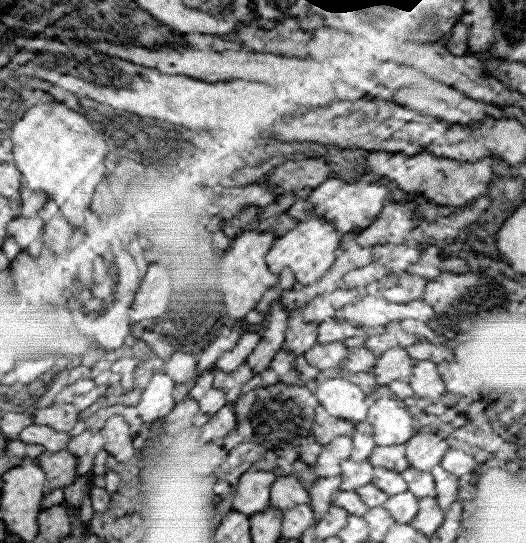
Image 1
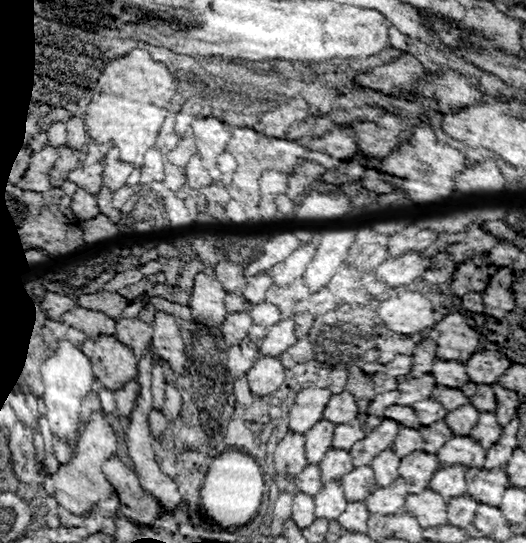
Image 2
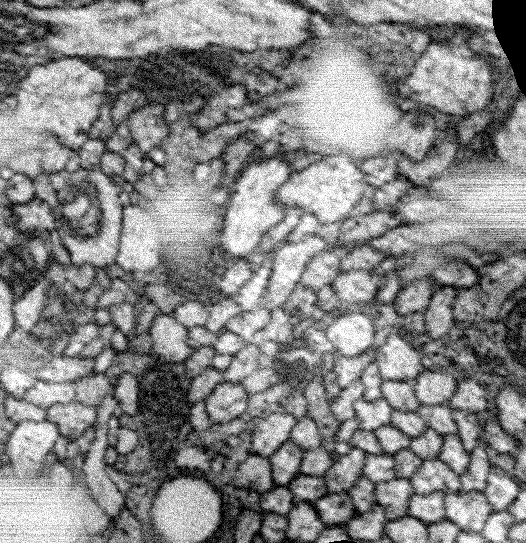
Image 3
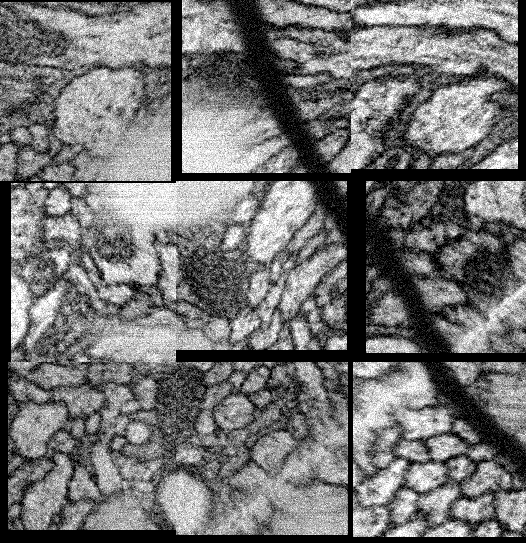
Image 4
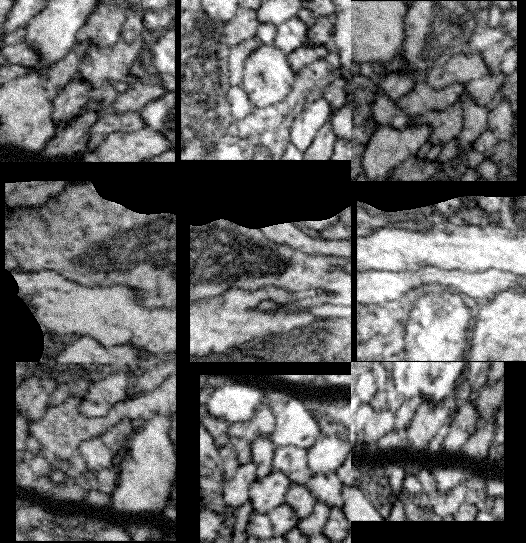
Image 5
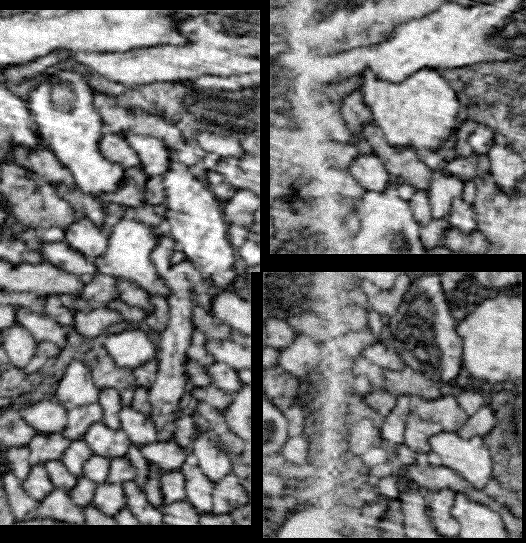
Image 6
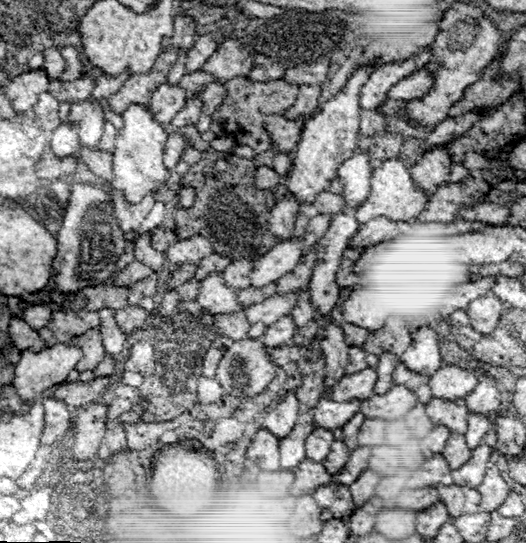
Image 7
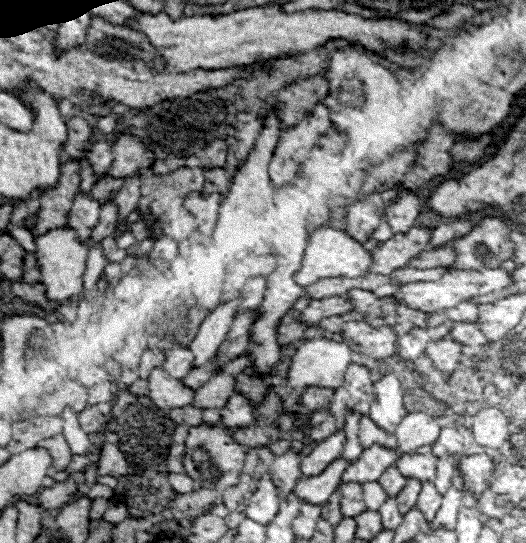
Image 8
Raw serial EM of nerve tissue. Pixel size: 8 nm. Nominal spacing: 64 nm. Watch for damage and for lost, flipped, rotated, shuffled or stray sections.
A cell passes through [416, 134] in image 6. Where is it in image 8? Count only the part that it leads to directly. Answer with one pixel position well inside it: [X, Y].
[14, 162]

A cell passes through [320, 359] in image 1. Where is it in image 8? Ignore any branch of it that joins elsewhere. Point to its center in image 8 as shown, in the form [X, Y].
[377, 343]

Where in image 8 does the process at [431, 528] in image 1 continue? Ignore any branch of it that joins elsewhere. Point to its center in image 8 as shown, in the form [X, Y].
[431, 502]

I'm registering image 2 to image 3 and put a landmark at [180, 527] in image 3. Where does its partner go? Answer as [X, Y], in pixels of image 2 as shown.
[227, 511]

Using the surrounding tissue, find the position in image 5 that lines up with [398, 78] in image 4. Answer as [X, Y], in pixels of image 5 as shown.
[439, 305]

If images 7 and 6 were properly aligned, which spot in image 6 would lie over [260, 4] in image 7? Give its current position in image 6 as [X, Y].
[278, 46]

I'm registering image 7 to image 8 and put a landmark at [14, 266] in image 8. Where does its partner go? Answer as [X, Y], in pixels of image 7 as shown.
[93, 126]

